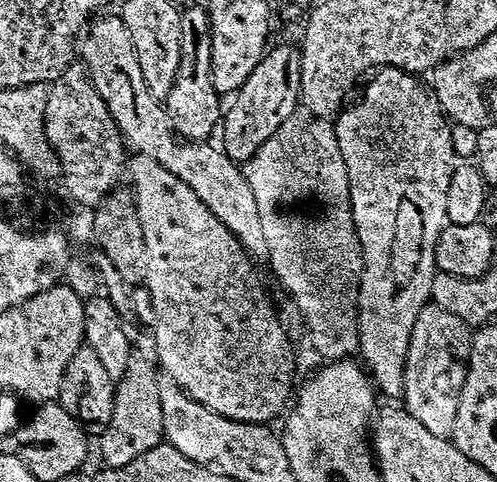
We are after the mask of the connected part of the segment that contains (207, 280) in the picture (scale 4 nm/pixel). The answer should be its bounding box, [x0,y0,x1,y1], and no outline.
[125,153,296,423]

